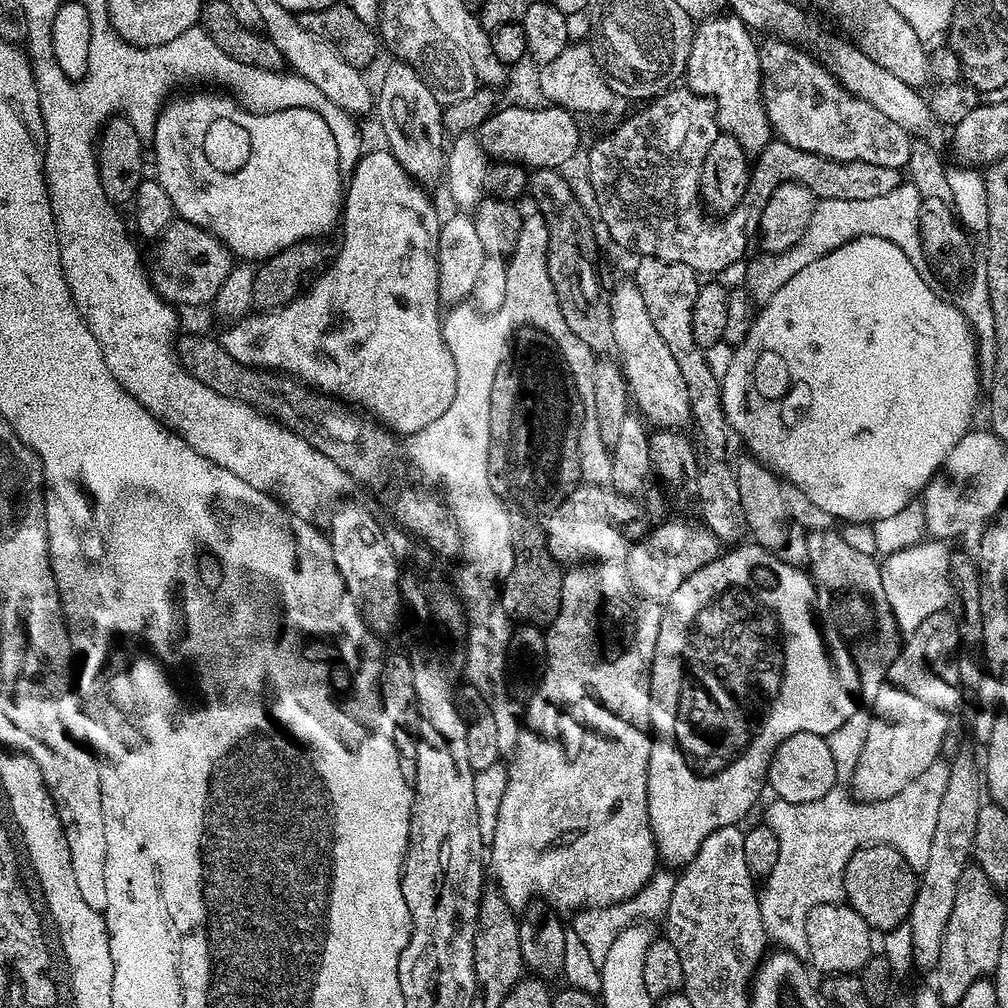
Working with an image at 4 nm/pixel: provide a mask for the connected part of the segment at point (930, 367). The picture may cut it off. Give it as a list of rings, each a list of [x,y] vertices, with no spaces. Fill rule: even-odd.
[[[862,237],[859,240],[850,241],[846,245],[838,246],[833,252],[818,258],[816,262],[811,262],[810,266],[803,267],[798,274],[794,274],[794,278],[790,278],[790,282],[786,282],[786,286],[779,288],[769,301],[762,304],[759,311],[755,313],[746,338],[740,344],[735,345],[733,352],[736,353],[733,354],[732,361],[729,362],[724,376],[722,372],[722,379],[720,380],[720,407],[722,415],[727,427],[735,435],[737,432],[740,435],[741,442],[748,447],[747,455],[764,465],[765,468],[769,468],[770,471],[776,473],[781,481],[798,486],[798,490],[802,490],[802,494],[806,494],[815,504],[822,506],[822,510],[826,510],[826,514],[830,514],[837,521],[866,524],[878,519],[889,518],[890,514],[898,513],[904,506],[917,499],[923,493],[924,489],[928,487],[928,483],[943,469],[944,459],[948,457],[950,450],[954,450],[954,446],[958,446],[960,439],[973,427],[972,415],[976,412],[976,399],[979,398],[980,392],[982,392],[980,366],[977,360],[977,341],[973,335],[969,317],[961,309],[955,308],[943,295],[937,292],[936,296],[935,290],[927,284],[928,282],[925,276],[918,274],[918,270],[914,270],[914,262],[910,262],[910,258],[906,258],[906,254],[902,254],[902,250],[898,246],[894,246],[894,242],[886,242],[886,238]]]

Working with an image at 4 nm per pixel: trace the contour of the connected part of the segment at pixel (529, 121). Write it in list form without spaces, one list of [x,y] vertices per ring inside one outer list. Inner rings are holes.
[[[559,106],[501,107],[478,130],[480,147],[493,161],[510,160],[528,170],[560,170],[580,148],[577,117]]]

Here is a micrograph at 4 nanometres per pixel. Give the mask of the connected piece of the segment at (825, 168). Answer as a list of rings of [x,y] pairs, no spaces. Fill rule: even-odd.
[[[783,142],[768,144],[759,153],[760,169],[755,169],[754,176],[760,179],[763,191],[774,191],[779,184],[786,180],[794,180],[798,184],[805,184],[820,200],[845,200],[858,202],[866,198],[882,198],[902,183],[902,172],[899,168],[890,166],[874,166],[870,162],[842,162],[831,160],[818,154],[810,154],[806,150],[798,150],[794,146]]]

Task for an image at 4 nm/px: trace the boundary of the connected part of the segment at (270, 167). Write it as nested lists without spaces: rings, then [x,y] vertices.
[[[192,96],[185,104],[177,108],[169,107],[161,111],[160,118],[156,122],[156,172],[154,179],[170,194],[173,213],[179,219],[188,221],[189,224],[196,224],[210,233],[211,236],[219,238],[228,247],[237,261],[256,260],[263,262],[275,252],[281,252],[291,244],[300,244],[304,240],[315,241],[316,236],[324,236],[332,227],[337,227],[342,216],[342,201],[346,191],[345,181],[342,179],[340,163],[338,162],[338,146],[334,134],[330,134],[330,126],[314,110],[305,108],[291,108],[281,112],[245,112],[235,100],[220,96]]]

